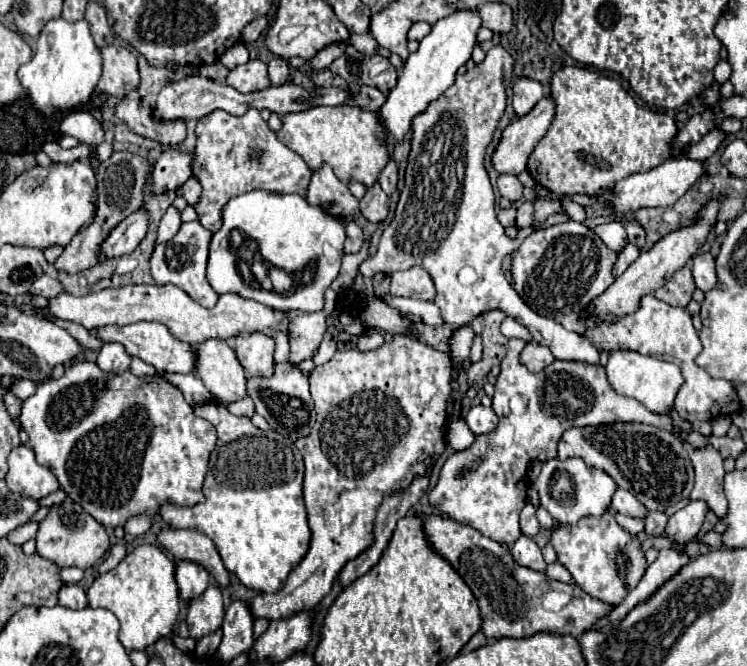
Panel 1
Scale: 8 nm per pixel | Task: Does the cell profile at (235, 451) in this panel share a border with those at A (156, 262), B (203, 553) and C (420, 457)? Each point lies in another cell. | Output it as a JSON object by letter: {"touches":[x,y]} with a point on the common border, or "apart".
{"A":"apart","B":{"touches":[213,544]},"C":{"touches":[307,522]}}

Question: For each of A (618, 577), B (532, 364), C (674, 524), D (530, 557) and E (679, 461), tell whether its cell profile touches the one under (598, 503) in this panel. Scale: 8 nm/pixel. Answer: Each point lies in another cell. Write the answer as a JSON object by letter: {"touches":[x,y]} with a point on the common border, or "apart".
{"A":{"touches":[583,517]},"B":"apart","C":"apart","D":"apart","E":{"touches":[591,466]}}

